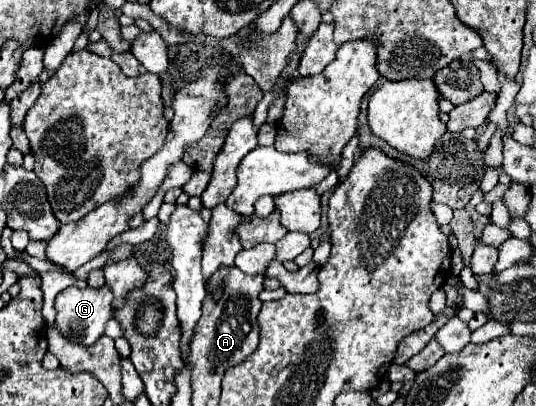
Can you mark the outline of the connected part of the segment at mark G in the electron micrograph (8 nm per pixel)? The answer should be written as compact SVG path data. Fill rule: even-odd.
M100 286L100 288L66 288L56 296L54 302L56 308L56 324L60 326L60 332L64 332L64 336L70 342L76 344L92 344L96 342L102 334L104 334L104 326L106 322L112 318L112 290L108 286Z

